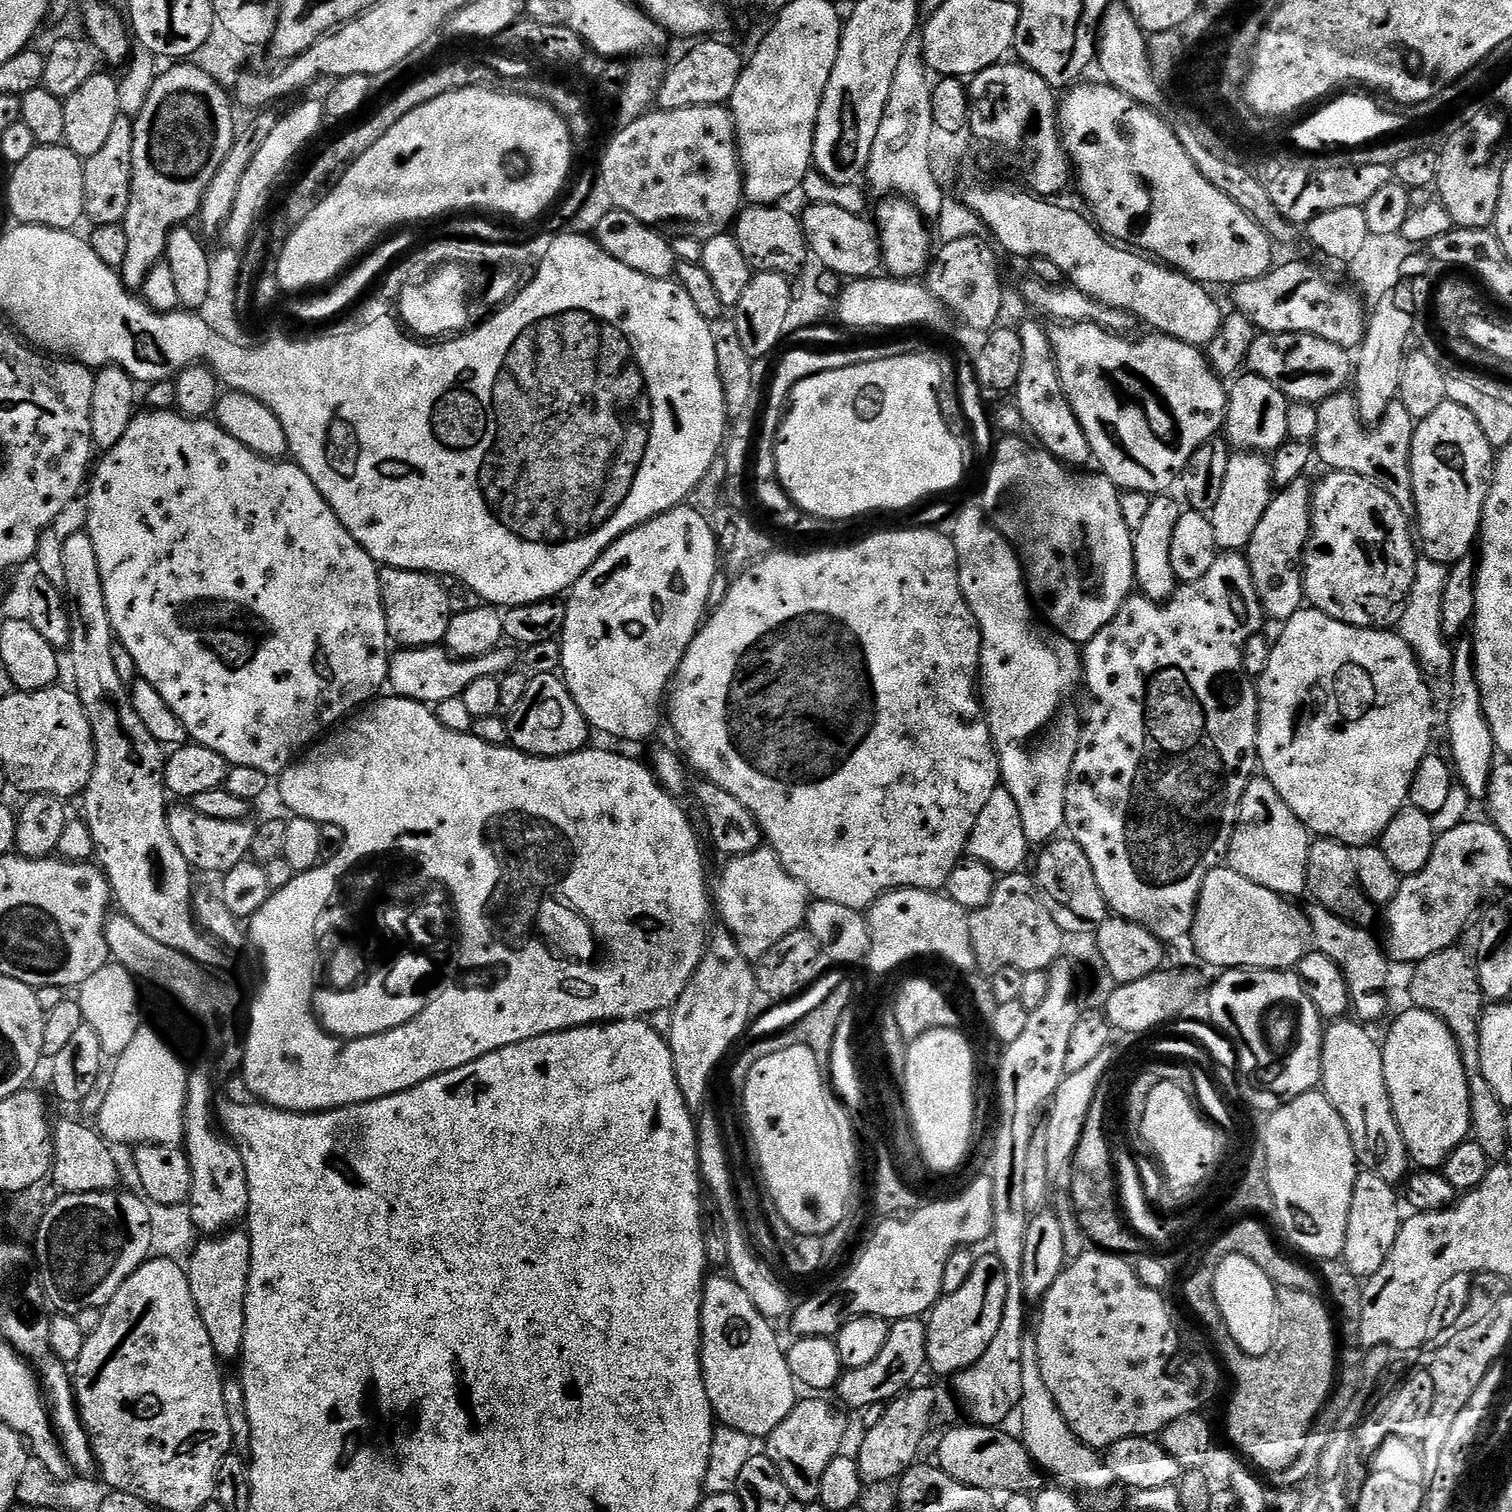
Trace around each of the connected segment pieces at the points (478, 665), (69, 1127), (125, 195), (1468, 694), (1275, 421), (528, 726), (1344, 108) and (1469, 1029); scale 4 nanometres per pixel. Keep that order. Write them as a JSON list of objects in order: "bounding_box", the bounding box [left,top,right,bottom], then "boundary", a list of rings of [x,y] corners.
[{"bounding_box":[388,646,513,706],"boundary":[[[433,646],[431,648],[406,648],[396,653],[388,661],[388,684],[397,696],[405,696],[417,700],[420,704],[435,706],[438,702],[446,702],[446,698],[463,696],[470,682],[478,682],[478,678],[504,675],[513,667],[513,649],[508,646],[495,648],[490,654],[482,654],[473,660],[458,660],[447,648]]]},{"bounding_box":[51,1120,120,1193],"boundary":[[[56,1120],[54,1124],[54,1155],[52,1158],[51,1183],[60,1187],[61,1193],[110,1192],[120,1180],[120,1168],[107,1140],[95,1127],[87,1128],[76,1120]]]},{"bounding_box":[84,115,134,225],"boundary":[[[120,115],[114,122],[106,143],[98,154],[84,160],[84,181],[86,182],[86,198],[84,199],[84,215],[93,225],[119,224],[126,214],[126,206],[130,206],[130,186],[132,185],[132,167],[134,166],[134,130],[133,117]]]},{"bounding_box":[1448,638,1497,801],"boundary":[[[1460,638],[1455,641],[1453,654],[1453,670],[1450,677],[1452,684],[1452,701],[1448,704],[1448,744],[1452,747],[1450,762],[1458,777],[1459,787],[1468,791],[1469,801],[1483,801],[1488,795],[1488,783],[1492,766],[1497,759],[1494,734],[1486,722],[1486,714],[1482,710],[1482,694],[1476,681],[1476,667],[1472,664],[1472,641]]]},{"bounding_box":[1226,374,1290,454],"boundary":[[[1244,374],[1231,385],[1228,394],[1226,439],[1233,449],[1261,454],[1275,453],[1288,439],[1286,410],[1290,403],[1287,396],[1266,378]]]},{"bounding_box":[507,673,590,756],"boundary":[[[557,673],[533,675],[526,686],[526,694],[522,694],[522,702],[507,717],[508,739],[511,747],[529,756],[565,756],[581,752],[589,747],[588,732],[590,725],[582,710],[578,710],[578,702],[564,685]]]},{"bounding_box":[1290,94,1414,150],"boundary":[[[1348,94],[1329,102],[1321,105],[1322,108],[1318,112],[1293,128],[1290,138],[1294,145],[1302,150],[1316,150],[1320,145],[1340,145],[1338,146],[1340,148],[1362,146],[1370,141],[1387,137],[1384,136],[1386,134],[1398,132],[1414,122],[1411,113],[1402,110],[1398,110],[1400,111],[1398,113],[1388,112],[1362,94]]]},{"bounding_box":[1407,946,1486,1069],"boundary":[[[1460,946],[1447,948],[1438,954],[1430,954],[1430,958],[1415,965],[1407,987],[1411,1003],[1415,1007],[1441,1016],[1446,1022],[1446,1026],[1454,1034],[1456,1045],[1460,1047],[1460,1057],[1465,1068],[1479,1069],[1478,1026],[1480,1016],[1486,1007],[1486,997],[1480,988],[1480,975],[1476,973],[1473,957],[1468,957]]]}]

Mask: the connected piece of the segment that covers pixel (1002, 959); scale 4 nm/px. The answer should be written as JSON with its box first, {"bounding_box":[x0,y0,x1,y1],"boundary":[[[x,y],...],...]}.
{"bounding_box":[970,871,1066,974],"boundary":[[[1027,871],[1010,872],[996,881],[992,901],[970,916],[970,934],[976,963],[988,974],[1002,967],[1016,967],[1022,972],[1043,972],[1061,959],[1066,933],[1048,915],[1048,908]]]}

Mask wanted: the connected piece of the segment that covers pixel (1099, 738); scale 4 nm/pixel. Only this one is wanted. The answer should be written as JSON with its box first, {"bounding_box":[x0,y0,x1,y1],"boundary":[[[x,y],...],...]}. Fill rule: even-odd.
{"bounding_box":[1064,552,1266,942],"boundary":[[[1225,552],[1217,555],[1214,566],[1202,574],[1198,582],[1180,584],[1176,592],[1165,603],[1156,603],[1141,594],[1133,594],[1125,600],[1118,614],[1109,624],[1102,626],[1094,638],[1082,648],[1082,680],[1088,684],[1088,692],[1096,701],[1088,721],[1083,721],[1078,750],[1074,754],[1074,766],[1070,766],[1070,778],[1066,786],[1064,803],[1064,828],[1067,835],[1090,858],[1098,890],[1102,890],[1104,901],[1119,919],[1142,925],[1161,942],[1180,940],[1192,931],[1196,917],[1196,900],[1202,890],[1202,882],[1210,870],[1221,867],[1228,855],[1232,831],[1236,828],[1242,794],[1258,768],[1256,739],[1260,721],[1260,703],[1256,697],[1256,685],[1251,679],[1236,680],[1244,672],[1244,646],[1250,637],[1257,635],[1266,624],[1264,607],[1256,593],[1250,574],[1247,555]]]}

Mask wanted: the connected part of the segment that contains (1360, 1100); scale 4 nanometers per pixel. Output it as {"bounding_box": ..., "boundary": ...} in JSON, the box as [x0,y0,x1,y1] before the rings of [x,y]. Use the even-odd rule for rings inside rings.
{"bounding_box":[1320,1019,1410,1186],"boundary":[[[1337,1019],[1324,1029],[1320,1084],[1334,1110],[1342,1114],[1342,1122],[1346,1122],[1359,1167],[1396,1186],[1400,1179],[1401,1183],[1409,1175],[1410,1161],[1386,1090],[1386,1074],[1382,1066],[1384,1053],[1378,1040],[1364,1029],[1367,1027],[1350,1019]]]}

